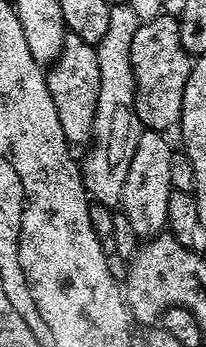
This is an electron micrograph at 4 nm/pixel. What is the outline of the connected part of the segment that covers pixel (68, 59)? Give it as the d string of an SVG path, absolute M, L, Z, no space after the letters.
M68 34L60 56L51 62L46 75L50 98L54 98L54 110L58 110L58 122L62 122L62 134L66 134L69 145L87 145L92 138L100 93L100 67L95 47L82 42L82 38Z

